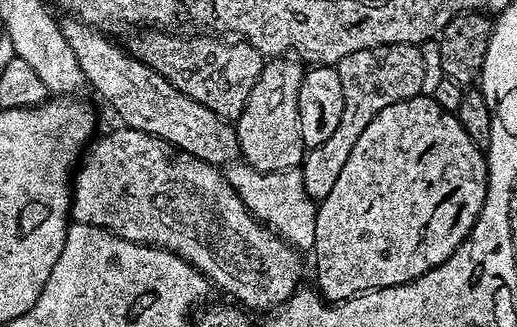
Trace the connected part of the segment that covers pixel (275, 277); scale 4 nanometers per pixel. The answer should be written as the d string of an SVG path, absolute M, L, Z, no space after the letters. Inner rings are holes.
M118 128L108 137L92 140L78 162L69 189L69 217L72 222L96 225L127 241L168 249L199 270L212 286L220 285L225 292L232 293L236 297L234 300L248 310L274 310L300 288L300 254L245 208L226 176L216 166L182 153L177 146L145 131Z

